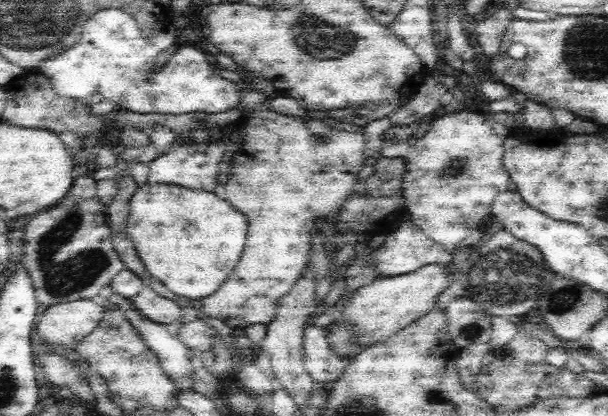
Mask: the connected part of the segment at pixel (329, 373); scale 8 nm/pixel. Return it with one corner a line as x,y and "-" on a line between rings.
314,323
306,324
304,328
303,357
311,378
318,383
338,379
347,366
344,364
344,356
332,350
328,328

